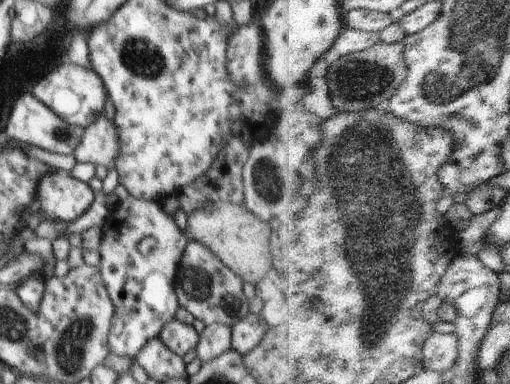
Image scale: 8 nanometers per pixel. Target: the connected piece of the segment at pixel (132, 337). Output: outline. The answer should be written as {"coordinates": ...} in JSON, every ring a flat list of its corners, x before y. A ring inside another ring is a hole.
{"coordinates":[[130,195,118,201,102,227,103,237,98,247,101,257,100,271,103,284,115,307,108,334,108,351,120,357,128,355,136,359,140,349,150,339,158,338,166,323,175,319,179,306,176,289,174,289,176,267,182,259,182,253,190,237,185,231,180,231,174,217,167,214,156,201,137,199]]}

